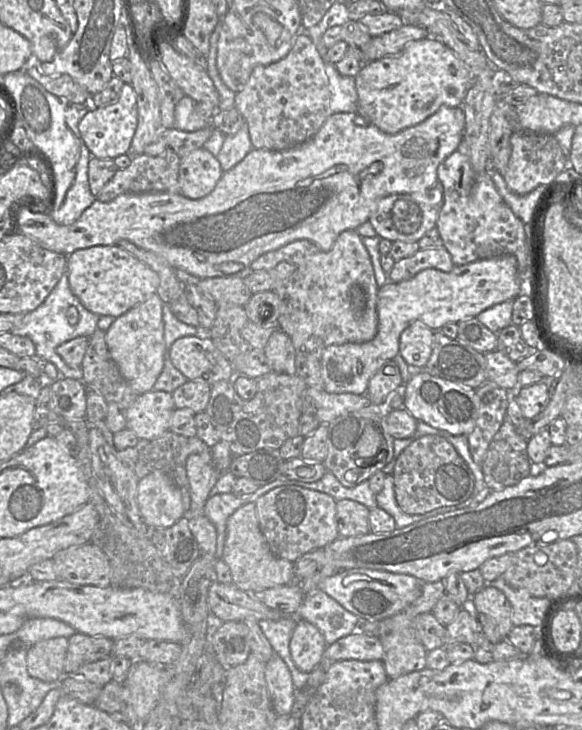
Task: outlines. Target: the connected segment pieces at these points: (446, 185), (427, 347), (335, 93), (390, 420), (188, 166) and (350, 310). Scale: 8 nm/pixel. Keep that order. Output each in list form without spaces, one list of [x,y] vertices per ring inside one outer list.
[[[454,151],[439,165],[437,175],[438,182],[443,187],[443,201],[439,207],[435,228],[440,234],[443,247],[451,256],[454,267],[500,255],[514,255],[519,265],[520,295],[527,295],[530,274],[528,223],[524,224],[513,213],[488,173],[477,173],[472,168],[469,155]]]
[[[415,321],[401,333],[398,354],[408,365],[423,368],[433,347],[434,330],[421,321]]]
[[[335,64],[327,65],[327,75],[332,94],[330,107],[333,114],[356,112],[358,94],[354,77],[342,76]]]
[[[405,409],[393,410],[380,419],[380,428],[387,442],[388,463],[394,460],[394,439],[414,435],[418,421]]]
[[[201,147],[181,157],[179,166],[180,193],[189,199],[209,195],[223,175],[217,156]]]
[[[356,230],[342,232],[329,251],[322,251],[309,240],[294,241],[259,256],[248,269],[256,272],[274,268],[282,262],[292,264],[294,271],[283,286],[274,290],[281,301],[281,312],[276,327],[291,338],[295,347],[295,374],[301,377],[308,387],[323,389],[321,356],[325,348],[345,343],[363,343],[375,337],[378,328],[377,296],[381,286],[377,283],[363,237]]]

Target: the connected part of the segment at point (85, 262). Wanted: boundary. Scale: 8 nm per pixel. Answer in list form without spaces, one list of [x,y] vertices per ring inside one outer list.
[[[117,245],[92,246],[67,255],[66,273],[73,294],[98,316],[117,318],[156,293],[159,286],[156,272]]]

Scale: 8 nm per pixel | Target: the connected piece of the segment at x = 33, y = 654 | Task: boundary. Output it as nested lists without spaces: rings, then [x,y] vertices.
[[[60,637],[43,640],[27,652],[28,673],[41,681],[54,682],[64,676],[64,663],[69,638]]]

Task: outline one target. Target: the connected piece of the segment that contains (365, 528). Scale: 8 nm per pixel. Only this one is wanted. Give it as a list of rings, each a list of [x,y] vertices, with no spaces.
[[[337,501],[336,518],[339,538],[369,534],[369,512],[370,509],[359,502]]]

